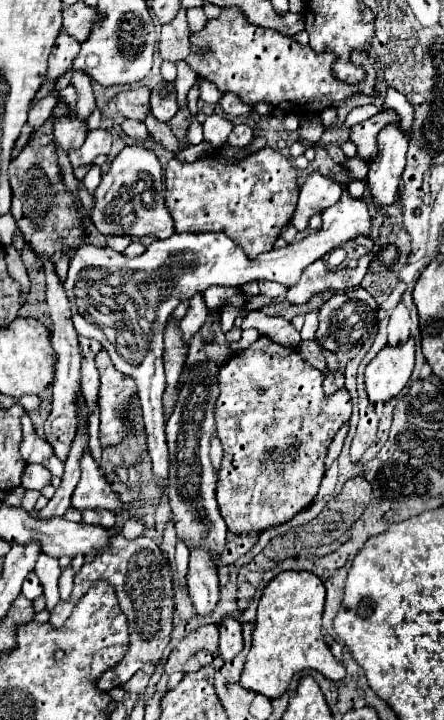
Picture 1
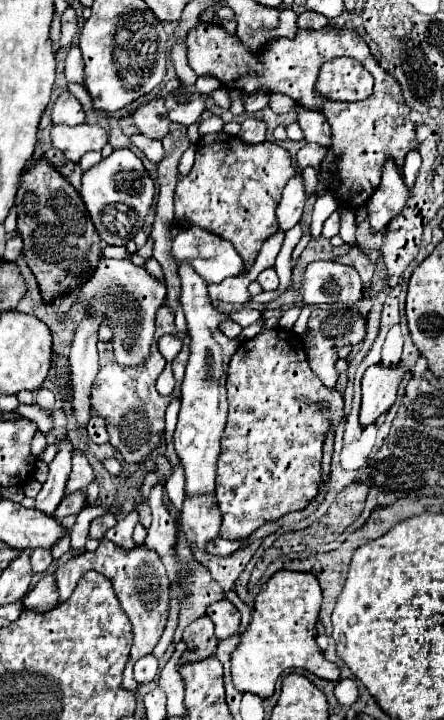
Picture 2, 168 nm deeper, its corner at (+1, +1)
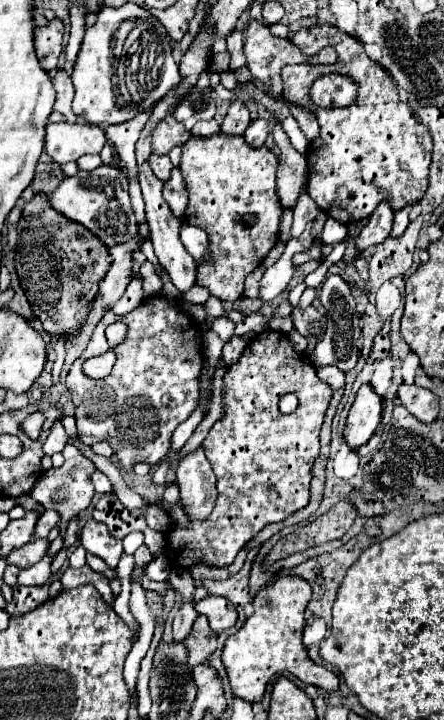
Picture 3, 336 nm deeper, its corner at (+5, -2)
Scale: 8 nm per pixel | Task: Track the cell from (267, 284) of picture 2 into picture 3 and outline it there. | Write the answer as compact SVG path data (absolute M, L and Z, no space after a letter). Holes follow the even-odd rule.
M291 239L285 247L285 253L279 257L279 261L263 273L261 287L259 287L261 301L271 301L287 289L287 285L293 277L293 253L297 253L297 251L303 251L299 239Z

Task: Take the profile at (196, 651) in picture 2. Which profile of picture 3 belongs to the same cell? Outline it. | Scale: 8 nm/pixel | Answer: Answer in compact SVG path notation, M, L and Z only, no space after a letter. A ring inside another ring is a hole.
M199 615L195 619L193 629L187 635L187 639L185 639L185 647L189 651L189 655L187 655L187 667L195 667L195 665L203 663L217 649L217 637L209 629L209 621L205 619L205 615Z

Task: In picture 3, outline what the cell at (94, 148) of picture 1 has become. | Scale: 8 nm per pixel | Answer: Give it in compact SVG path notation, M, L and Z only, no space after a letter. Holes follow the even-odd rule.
M49 123L45 137L45 151L57 163L77 161L87 153L101 153L107 137L97 125L79 123Z

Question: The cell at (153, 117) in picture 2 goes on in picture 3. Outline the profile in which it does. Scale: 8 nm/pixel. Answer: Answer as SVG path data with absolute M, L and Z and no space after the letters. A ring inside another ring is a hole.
M167 113L155 127L153 127L153 153L157 155L165 155L171 151L171 147L187 143L187 139L191 137L191 133L183 127L183 123L179 123L171 113Z

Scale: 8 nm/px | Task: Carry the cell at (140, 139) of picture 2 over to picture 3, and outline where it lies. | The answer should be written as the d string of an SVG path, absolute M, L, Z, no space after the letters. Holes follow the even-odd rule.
M153 153L153 155L149 157L149 165L151 165L153 173L155 173L161 181L169 179L171 169L173 169L173 163L171 163L169 155L155 155L155 153Z

